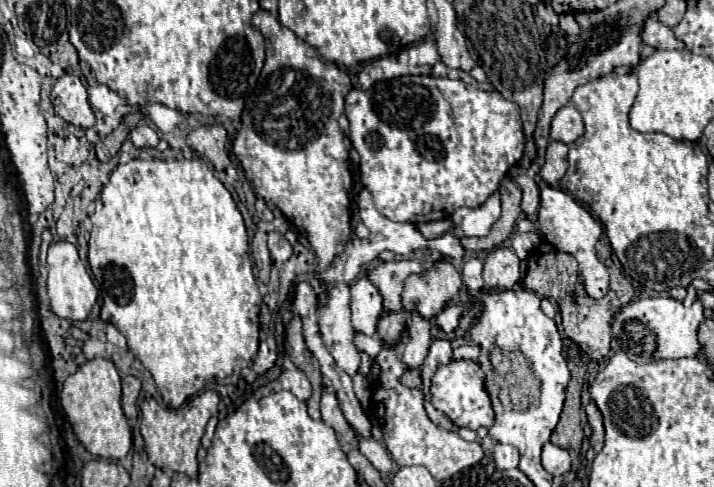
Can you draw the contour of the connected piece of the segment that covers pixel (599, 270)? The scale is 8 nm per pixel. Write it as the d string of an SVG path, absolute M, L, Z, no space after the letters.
M545 186L541 190L537 222L539 222L539 230L547 236L549 244L553 244L557 250L573 254L577 258L577 264L579 264L577 278L585 286L585 292L595 300L603 298L609 292L609 272L603 266L603 262L597 260L595 253L595 245L603 234L602 225L581 204L577 204L567 192L551 188L551 186Z

